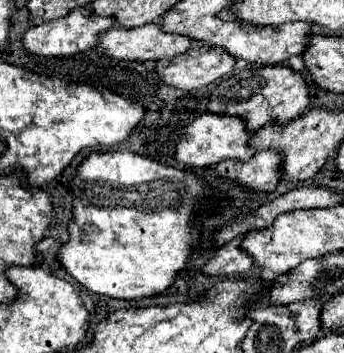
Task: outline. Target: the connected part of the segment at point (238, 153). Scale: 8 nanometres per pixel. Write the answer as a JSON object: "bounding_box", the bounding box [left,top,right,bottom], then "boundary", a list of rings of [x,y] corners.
{"bounding_box":[176,113,254,169],"boundary":[[[202,113],[196,121],[192,121],[186,127],[184,137],[176,145],[176,161],[194,169],[194,167],[210,167],[218,165],[220,161],[234,159],[234,161],[248,161],[254,155],[254,149],[248,147],[250,133],[244,129],[244,121],[240,117],[224,117],[224,115],[212,115]]]}

